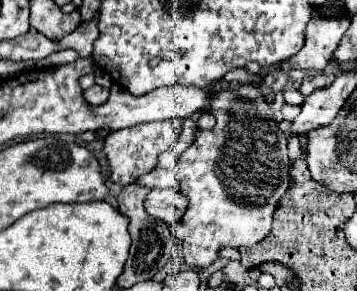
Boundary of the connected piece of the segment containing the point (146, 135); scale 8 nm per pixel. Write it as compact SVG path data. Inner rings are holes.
M169 119L169 121L141 123L131 129L109 133L105 137L105 155L111 165L111 181L119 185L129 185L137 177L149 173L157 163L157 155L171 147L171 143L179 137L181 129L183 129L183 119Z

